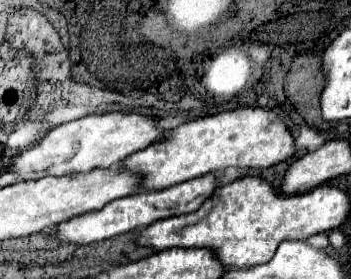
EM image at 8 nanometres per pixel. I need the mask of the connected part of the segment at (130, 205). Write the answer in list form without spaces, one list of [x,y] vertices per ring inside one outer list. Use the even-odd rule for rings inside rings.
[[[207,173],[207,175],[201,175],[197,179],[189,179],[189,181],[183,181],[179,185],[173,185],[173,187],[167,187],[167,189],[161,189],[161,191],[139,191],[135,195],[129,195],[129,197],[123,197],[123,199],[115,199],[113,203],[107,203],[107,207],[99,209],[99,211],[93,211],[93,213],[87,213],[87,215],[79,215],[75,219],[69,219],[67,223],[61,223],[57,227],[57,235],[61,241],[67,241],[67,243],[77,243],[77,245],[89,245],[89,243],[95,243],[95,241],[103,241],[103,239],[109,239],[109,237],[115,237],[115,235],[123,235],[123,233],[129,233],[133,229],[141,229],[141,227],[147,227],[159,219],[169,219],[169,217],[175,217],[175,215],[187,215],[191,211],[197,211],[201,203],[205,203],[217,189],[217,173]]]

